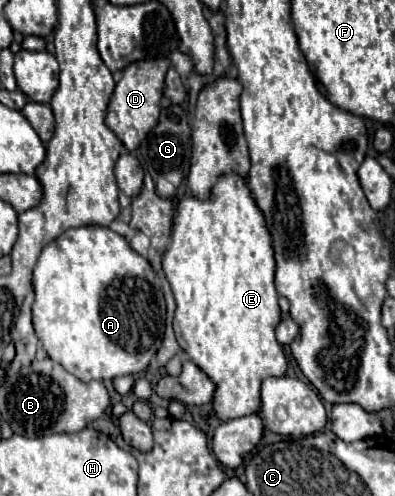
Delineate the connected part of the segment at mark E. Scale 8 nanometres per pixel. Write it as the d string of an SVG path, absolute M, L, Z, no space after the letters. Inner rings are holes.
M227 174L213 186L207 200L183 196L177 204L171 240L173 242L169 242L163 256L163 270L177 302L173 320L177 342L185 354L217 384L213 408L221 420L255 414L261 406L261 382L269 376L283 376L287 360L275 338L275 328L281 322L281 310L279 294L275 290L273 242L269 238L265 218L251 196L249 180L239 174Z

